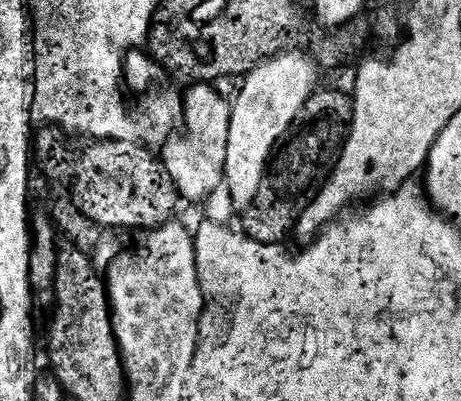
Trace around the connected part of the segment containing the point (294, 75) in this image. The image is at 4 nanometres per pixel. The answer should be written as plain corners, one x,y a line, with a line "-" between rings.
289,49
255,67
243,76
236,100
231,100
230,137
226,145
224,183
236,209
251,207
258,197
258,185
274,154
274,148
304,108
304,102
317,90
315,58

